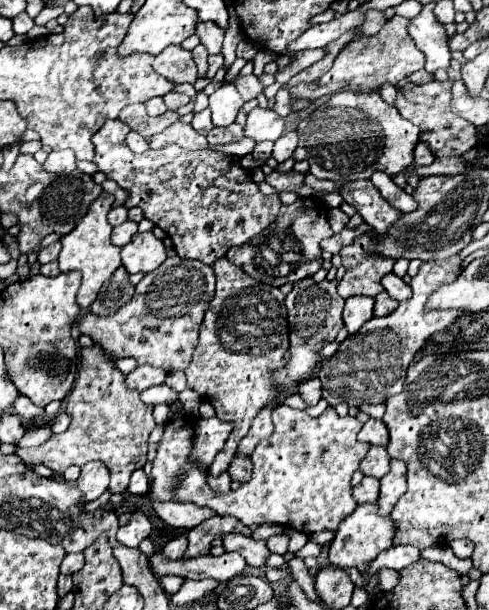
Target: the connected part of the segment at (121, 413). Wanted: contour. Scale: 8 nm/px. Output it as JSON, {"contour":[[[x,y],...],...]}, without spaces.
{"contour":[[[99,345],[81,349],[81,369],[67,397],[67,413],[73,417],[71,425],[61,435],[51,435],[51,439],[39,447],[19,449],[17,455],[33,471],[35,465],[45,465],[61,475],[69,465],[83,467],[89,461],[103,461],[111,471],[113,493],[123,493],[129,485],[129,477],[135,469],[141,469],[147,461],[147,441],[155,429],[153,413],[131,413],[131,405],[139,403],[139,391],[125,387],[125,375],[115,369],[115,361],[103,355]]]}

